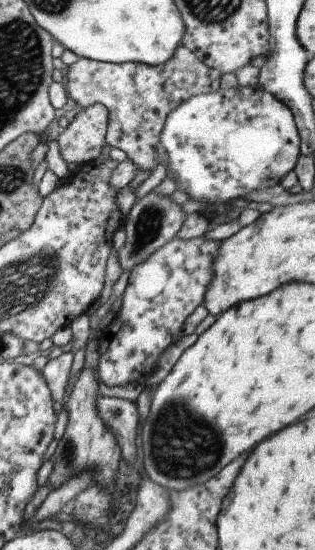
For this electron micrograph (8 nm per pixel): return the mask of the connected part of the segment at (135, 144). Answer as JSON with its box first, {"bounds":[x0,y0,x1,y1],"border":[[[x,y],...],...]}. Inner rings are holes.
{"bounds":[63,44,219,171],"border":[[[178,44],[172,55],[157,66],[78,58],[65,70],[63,86],[68,99],[83,108],[92,104],[103,105],[107,109],[105,143],[124,151],[127,159],[140,170],[152,171],[160,163],[167,165],[167,153],[160,136],[168,113],[189,97],[219,89],[219,71],[204,65],[182,44]]]}

